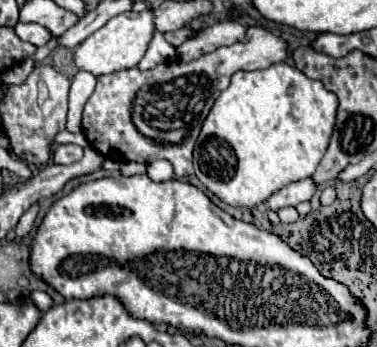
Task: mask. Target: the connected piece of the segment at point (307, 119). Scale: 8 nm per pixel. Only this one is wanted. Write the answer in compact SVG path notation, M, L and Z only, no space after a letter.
M286 62L272 64L266 70L236 72L230 86L214 102L198 136L194 150L194 170L198 180L222 202L236 208L252 208L260 202L266 202L284 186L314 174L328 148L334 130L336 108L336 94L324 90L322 82L310 80L304 72Z

